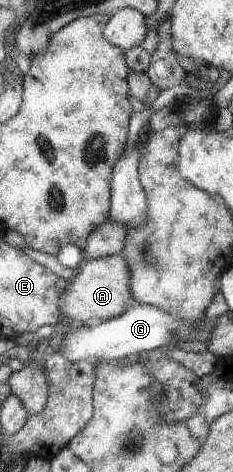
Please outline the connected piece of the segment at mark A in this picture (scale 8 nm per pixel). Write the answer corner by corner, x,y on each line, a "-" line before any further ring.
119,254
93,261
83,259
76,267
75,279
70,282
65,295
61,297
59,307
61,313
71,319
73,324
87,324
121,317
133,307
131,303
135,303
131,291
131,271
127,259
123,254

